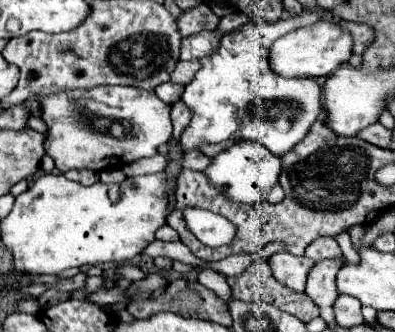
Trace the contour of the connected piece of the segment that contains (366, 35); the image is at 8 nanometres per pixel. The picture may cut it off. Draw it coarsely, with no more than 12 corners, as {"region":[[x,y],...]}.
{"region":[[339,21],[353,37],[353,53],[363,53],[373,31],[361,23]]}

